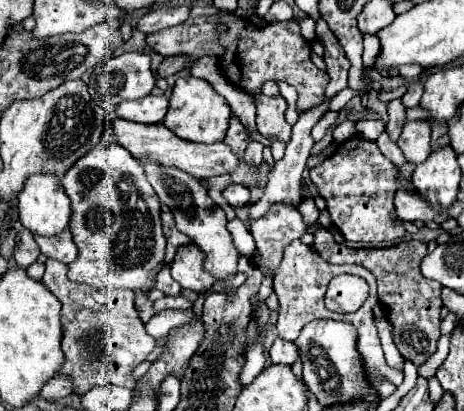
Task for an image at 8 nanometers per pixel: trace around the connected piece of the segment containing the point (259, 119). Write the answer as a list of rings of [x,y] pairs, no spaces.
[[[260,95],[260,99],[256,99],[254,103],[256,103],[256,127],[258,127],[258,131],[270,141],[278,139],[278,141],[288,143],[292,127],[284,119],[284,111],[288,107],[284,97],[270,99],[266,95]]]

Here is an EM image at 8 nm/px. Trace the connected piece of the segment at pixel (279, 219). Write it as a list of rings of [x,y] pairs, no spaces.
[[[276,203],[264,217],[252,223],[250,233],[260,251],[260,265],[268,265],[276,271],[284,247],[290,241],[300,239],[306,233],[306,225],[296,207]]]

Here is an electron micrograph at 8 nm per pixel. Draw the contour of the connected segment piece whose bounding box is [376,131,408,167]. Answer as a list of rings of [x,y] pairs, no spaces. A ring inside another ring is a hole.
[[[386,131],[376,139],[376,143],[378,143],[378,149],[386,155],[386,159],[390,159],[392,163],[396,163],[398,167],[402,167],[404,163],[408,163],[408,161],[404,159],[404,155],[402,155],[400,147],[390,139],[390,135],[388,135]]]

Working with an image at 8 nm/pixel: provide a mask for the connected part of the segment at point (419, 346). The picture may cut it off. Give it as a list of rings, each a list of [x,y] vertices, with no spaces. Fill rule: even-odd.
[[[318,227],[314,233],[314,245],[320,251],[322,259],[328,263],[356,263],[374,273],[378,281],[378,299],[384,309],[388,309],[388,321],[392,325],[392,335],[396,349],[406,361],[412,361],[416,367],[424,365],[430,355],[436,351],[436,341],[440,339],[440,283],[424,279],[420,275],[420,261],[424,259],[426,243],[424,241],[402,241],[386,249],[350,249],[338,245],[332,239],[332,233],[324,227]]]

